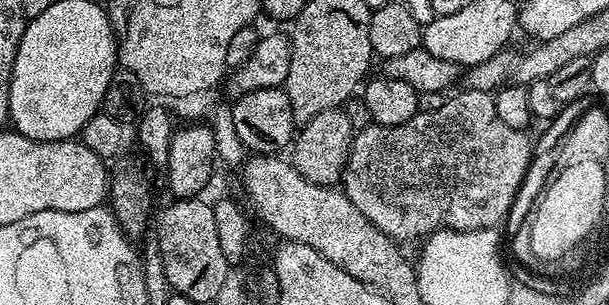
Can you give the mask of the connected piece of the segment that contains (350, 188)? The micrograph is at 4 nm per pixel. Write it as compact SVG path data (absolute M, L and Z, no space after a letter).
M468 89L450 96L439 109L420 111L403 125L372 123L353 134L354 142L341 184L348 199L360 207L363 215L399 243L414 241L417 237L425 239L441 228L494 229L501 226L529 169L532 141L530 143L523 130L508 127L508 123L496 115L496 103L491 94Z

